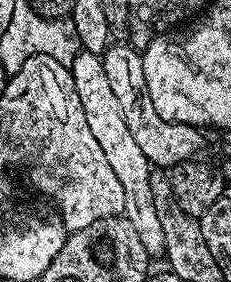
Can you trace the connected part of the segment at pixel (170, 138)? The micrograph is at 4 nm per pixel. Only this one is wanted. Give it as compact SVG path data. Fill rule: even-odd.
M114 43L102 53L101 59L104 63L104 75L108 75L108 83L111 84L112 92L115 93L116 99L120 103L120 111L124 111L124 123L128 123L128 131L132 131L132 139L136 139L140 151L144 151L151 166L158 168L159 165L163 171L166 171L173 166L182 164L183 161L195 160L194 149L198 149L202 145L203 130L197 125L185 125L164 119L156 111L156 107L152 107L152 99L148 95L148 87L144 79L142 53L129 43Z

